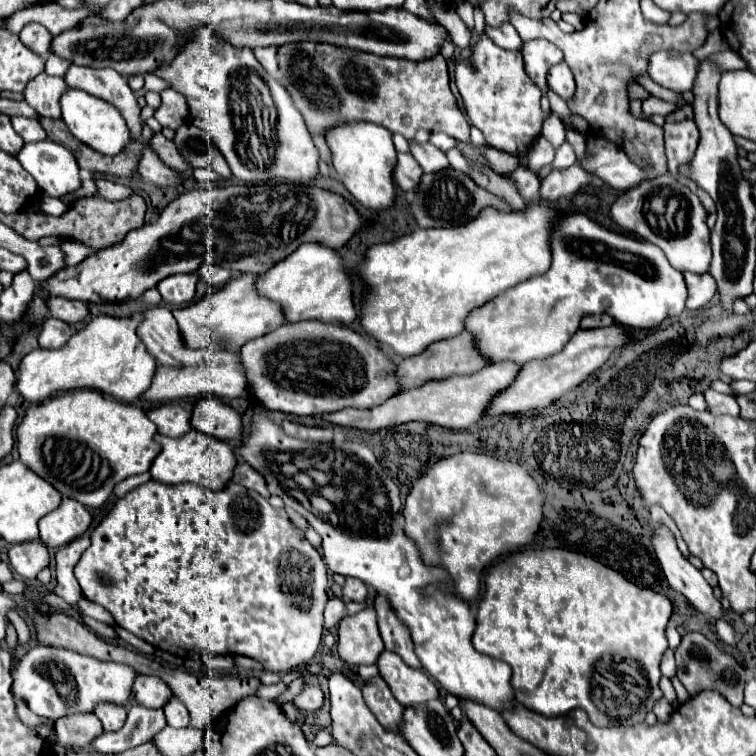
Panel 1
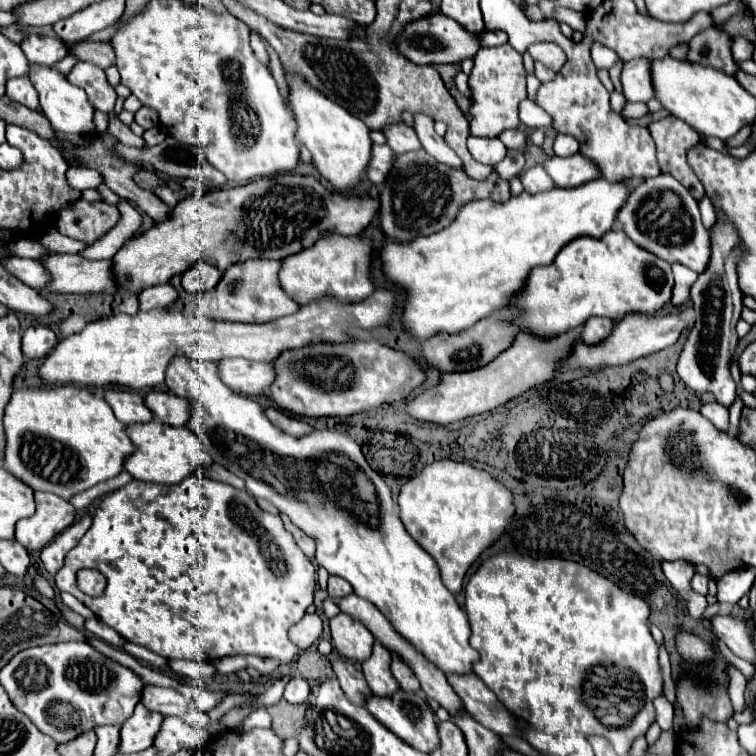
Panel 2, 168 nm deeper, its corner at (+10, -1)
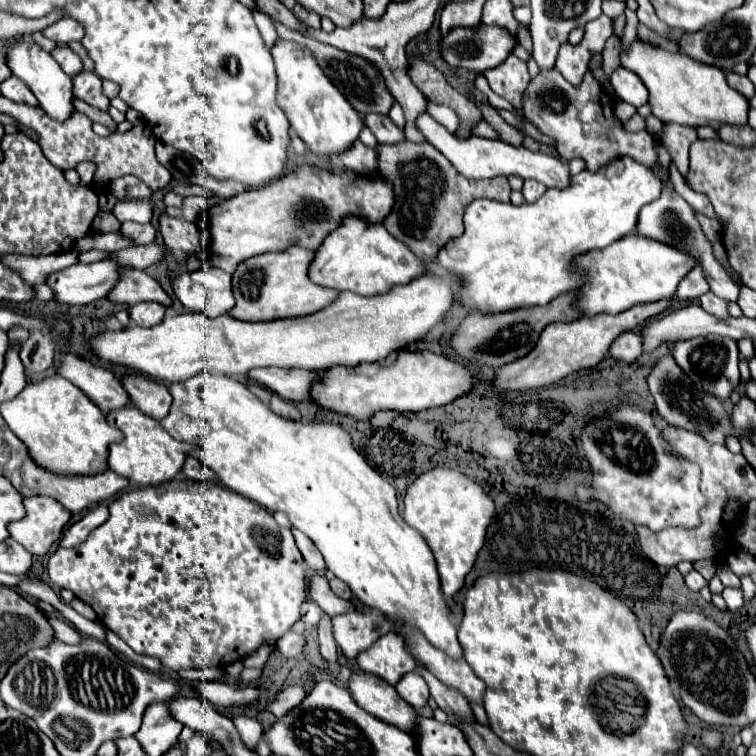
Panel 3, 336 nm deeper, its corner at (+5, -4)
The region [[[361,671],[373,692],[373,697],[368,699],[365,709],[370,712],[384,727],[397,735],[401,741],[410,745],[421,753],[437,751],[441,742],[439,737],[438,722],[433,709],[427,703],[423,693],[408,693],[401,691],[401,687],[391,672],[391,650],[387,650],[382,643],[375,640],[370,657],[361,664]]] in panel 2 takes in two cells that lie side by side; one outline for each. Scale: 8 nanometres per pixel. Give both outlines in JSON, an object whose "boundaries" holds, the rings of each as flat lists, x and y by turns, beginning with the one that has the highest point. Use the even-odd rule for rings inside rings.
{"boundaries":[[[375,640,370,657,361,664,361,671,366,677,373,695,392,696,401,687,391,672,391,650]],[[397,691,392,696,376,696,368,699,365,709,370,712,377,721,384,724,384,727,392,731,392,734,397,735,401,741,410,745,415,750,421,753,437,751,440,748,441,742,439,737,438,722,435,718,433,709,426,701,423,693,408,693,407,691]]]}

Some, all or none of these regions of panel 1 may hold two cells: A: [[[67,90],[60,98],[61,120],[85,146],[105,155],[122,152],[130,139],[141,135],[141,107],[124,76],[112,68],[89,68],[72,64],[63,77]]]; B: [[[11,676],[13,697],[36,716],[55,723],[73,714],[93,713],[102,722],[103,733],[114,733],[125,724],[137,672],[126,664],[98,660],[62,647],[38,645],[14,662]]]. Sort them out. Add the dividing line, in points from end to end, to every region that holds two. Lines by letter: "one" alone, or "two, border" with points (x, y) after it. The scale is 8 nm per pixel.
A: two, border (67, 87), (75, 86), (109, 101), (125, 121), (131, 138)
B: two, border (126, 711), (119, 704), (101, 702), (94, 709), (94, 712)

